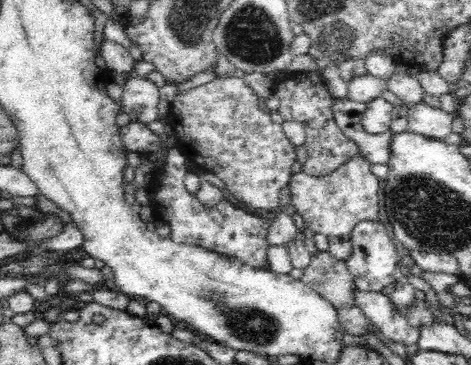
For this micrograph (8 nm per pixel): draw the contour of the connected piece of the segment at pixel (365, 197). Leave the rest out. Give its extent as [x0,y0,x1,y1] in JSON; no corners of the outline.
[290,153,380,240]

